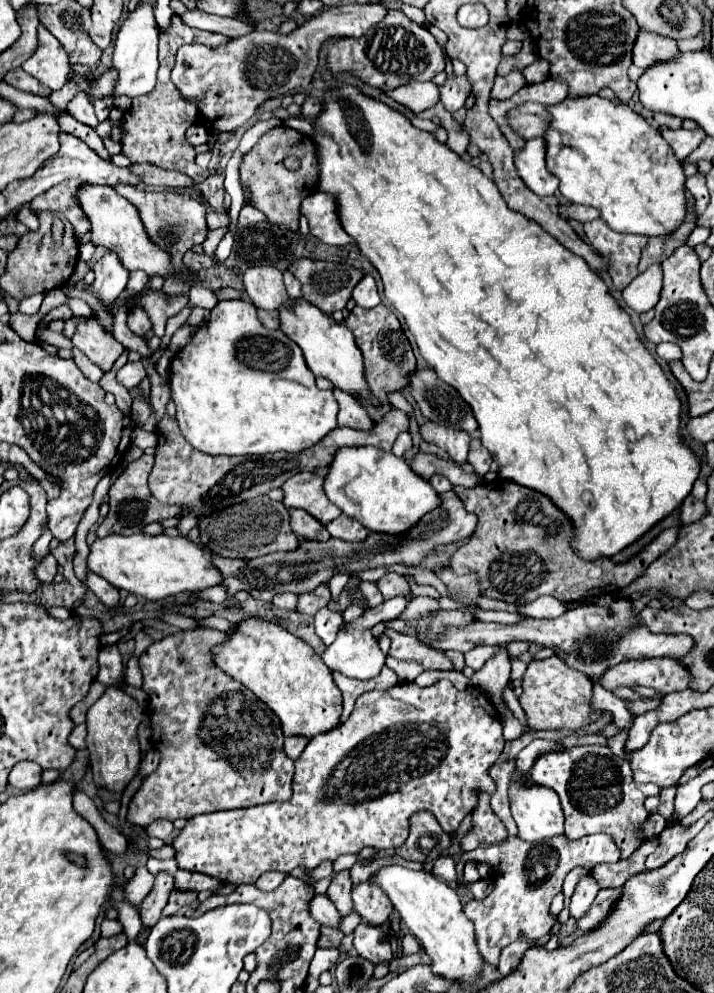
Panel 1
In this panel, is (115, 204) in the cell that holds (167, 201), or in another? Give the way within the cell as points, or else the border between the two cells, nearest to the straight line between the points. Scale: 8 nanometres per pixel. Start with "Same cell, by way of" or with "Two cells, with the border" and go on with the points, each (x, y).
Two cells, with the border (112, 187), (120, 196), (126, 198), (128, 202), (131, 202), (138, 209), (140, 220), (150, 240), (156, 246), (165, 250), (170, 256)

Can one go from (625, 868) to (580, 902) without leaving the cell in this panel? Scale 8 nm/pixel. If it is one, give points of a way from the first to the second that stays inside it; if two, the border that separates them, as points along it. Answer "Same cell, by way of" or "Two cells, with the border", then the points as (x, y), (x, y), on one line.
Two cells, with the border (592, 872), (594, 880), (596, 880), (598, 886), (600, 886), (601, 889)

